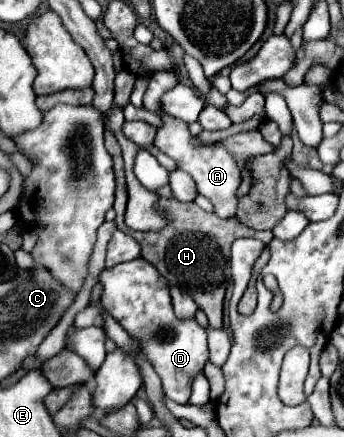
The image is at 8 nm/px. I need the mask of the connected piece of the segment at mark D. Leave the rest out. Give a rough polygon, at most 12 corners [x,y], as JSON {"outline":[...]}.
{"outline":[[145,258],[105,268],[103,308],[187,404],[207,332]]}

